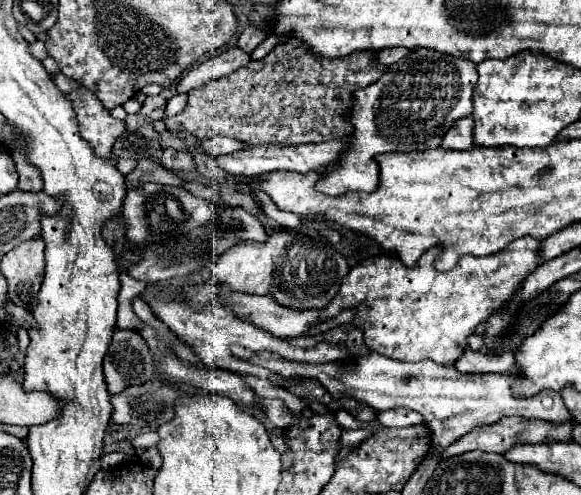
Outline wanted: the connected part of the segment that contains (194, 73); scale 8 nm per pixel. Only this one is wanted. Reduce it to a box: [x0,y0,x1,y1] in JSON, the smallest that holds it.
[178,47,252,93]

